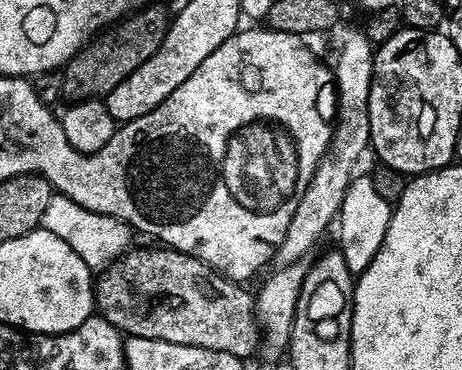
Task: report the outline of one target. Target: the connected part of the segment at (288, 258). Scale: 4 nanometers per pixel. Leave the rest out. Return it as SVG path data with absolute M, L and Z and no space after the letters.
M367 32L352 33L340 45L340 54L334 65L334 92L336 103L334 106L334 124L332 137L324 148L322 159L306 187L302 191L302 199L298 201L298 211L290 219L286 227L286 239L278 247L274 258L277 266L297 264L315 245L316 240L328 229L328 224L337 220L342 199L346 195L346 187L351 183L357 172L356 164L360 161L364 149L370 145L370 87L372 86L372 58L374 46L368 40Z

